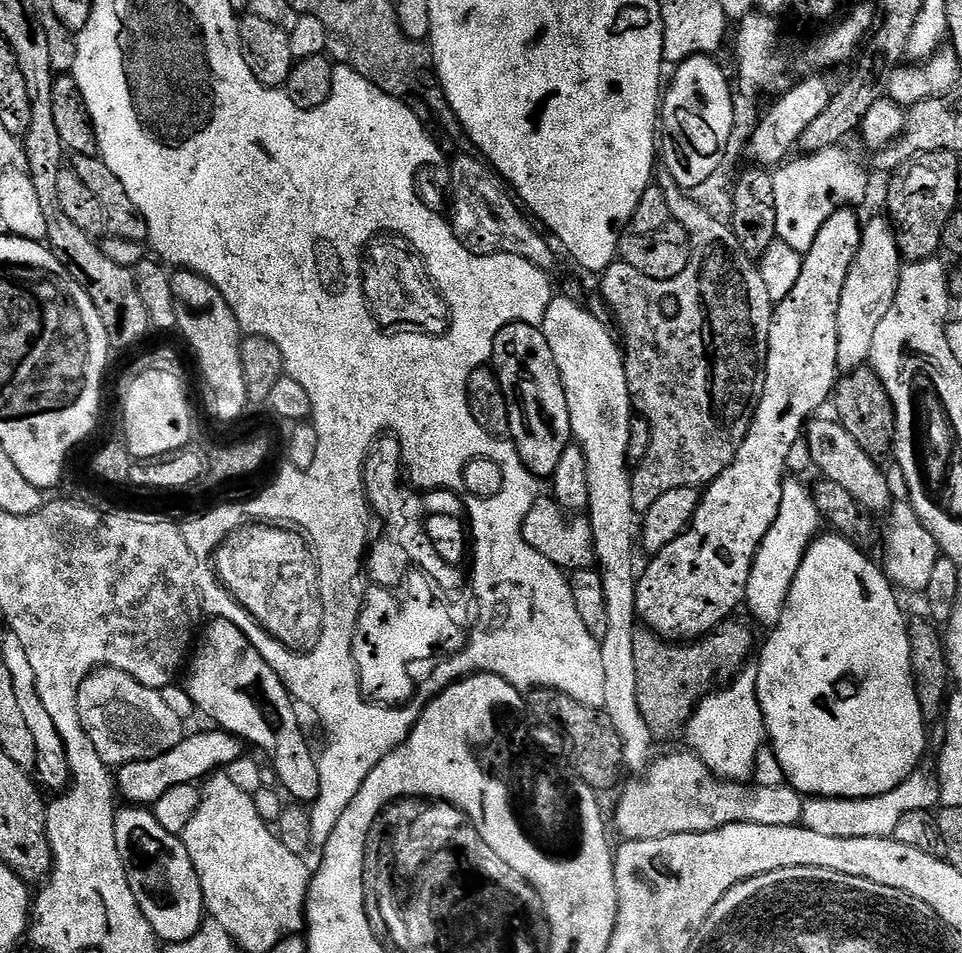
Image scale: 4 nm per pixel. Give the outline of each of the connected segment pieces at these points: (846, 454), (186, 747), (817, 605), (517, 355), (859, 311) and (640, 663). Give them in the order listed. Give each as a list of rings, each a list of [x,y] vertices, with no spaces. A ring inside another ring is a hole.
[[[813,419],[806,428],[808,456],[816,463],[819,475],[830,482],[838,482],[838,486],[843,486],[859,502],[861,509],[882,511],[881,513],[887,511],[891,507],[894,495],[892,496],[887,476],[880,470],[882,468],[867,456],[838,419],[820,419]]]
[[[223,730],[211,731],[196,732],[193,736],[192,733],[185,735],[180,744],[174,746],[174,750],[170,750],[158,758],[119,765],[114,776],[114,784],[119,795],[121,792],[128,799],[125,801],[132,806],[154,806],[158,802],[158,798],[162,798],[162,794],[166,794],[166,790],[174,790],[174,786],[203,781],[217,770],[223,769],[230,762],[245,755],[246,748],[240,737]]]
[[[820,534],[813,539],[798,566],[798,574],[790,586],[790,594],[784,603],[780,620],[771,629],[768,641],[759,649],[760,665],[754,668],[756,674],[756,697],[764,715],[764,730],[767,743],[772,744],[772,752],[784,771],[783,779],[791,784],[797,792],[805,797],[825,796],[826,798],[875,798],[894,790],[910,774],[921,767],[920,759],[924,756],[924,727],[926,721],[916,693],[916,683],[912,681],[912,663],[910,662],[909,621],[904,620],[904,612],[896,601],[897,589],[882,571],[881,565],[867,560],[856,549],[853,541],[841,534],[824,536]]]
[[[507,324],[492,343],[491,363],[506,398],[510,439],[522,462],[533,477],[552,477],[573,434],[566,390],[554,354],[550,354],[550,342],[546,342],[543,331],[535,324]]]
[[[880,216],[863,225],[862,242],[850,266],[850,274],[846,274],[846,286],[842,286],[842,302],[838,302],[838,369],[844,374],[869,363],[874,330],[878,330],[882,318],[886,318],[886,310],[890,310],[898,290],[902,267],[900,247],[891,220]]]
[[[729,618],[719,628],[708,633],[707,636],[699,637],[691,642],[673,642],[665,640],[657,632],[650,628],[637,626],[634,630],[634,670],[638,674],[638,710],[642,710],[642,718],[646,726],[651,730],[653,737],[672,736],[676,731],[687,725],[688,719],[695,712],[697,704],[713,691],[715,680],[728,682],[740,675],[748,655],[757,647],[756,632],[753,621],[736,620]]]

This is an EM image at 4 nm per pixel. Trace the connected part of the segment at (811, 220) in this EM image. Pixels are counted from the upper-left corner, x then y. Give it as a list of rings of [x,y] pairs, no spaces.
[[[843,145],[827,147],[826,150],[816,151],[798,156],[779,165],[772,175],[774,182],[775,210],[777,211],[776,235],[777,239],[798,253],[806,253],[814,244],[822,224],[831,214],[844,207],[853,207],[860,204],[868,196],[868,172],[860,165],[859,160]]]

